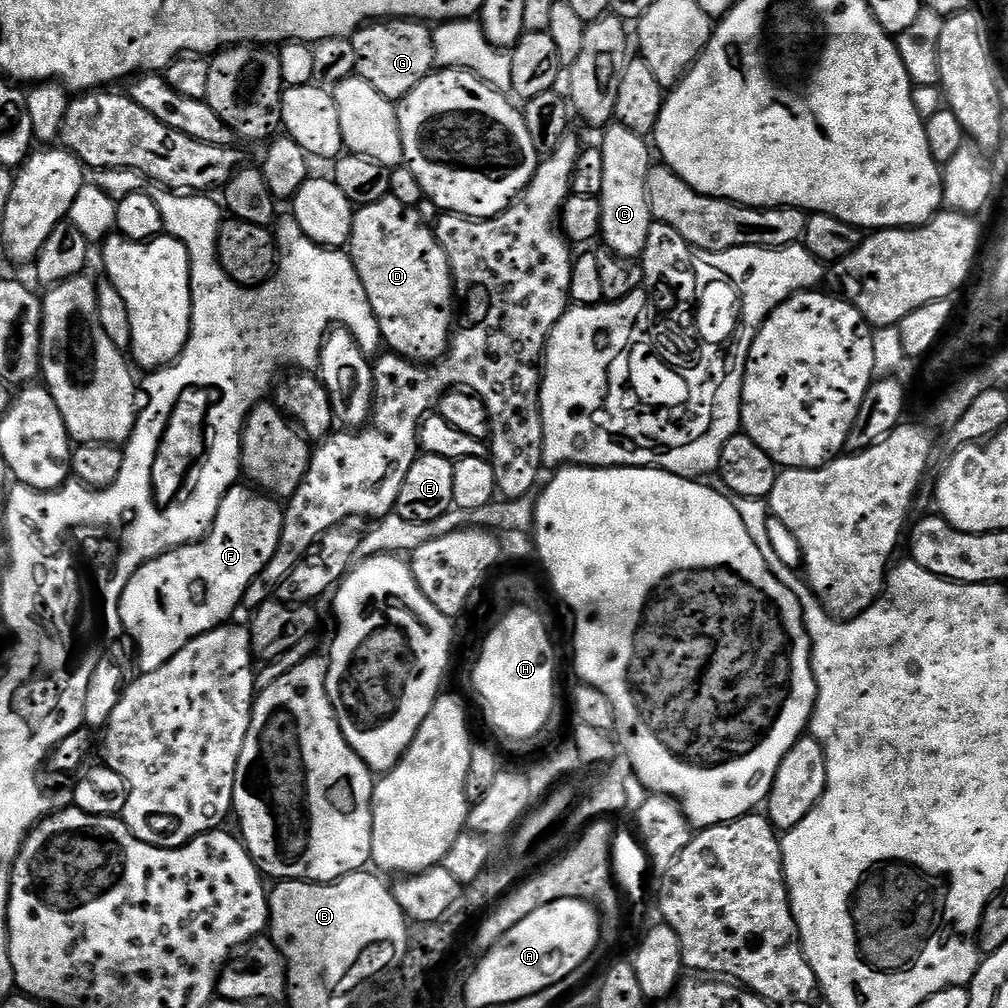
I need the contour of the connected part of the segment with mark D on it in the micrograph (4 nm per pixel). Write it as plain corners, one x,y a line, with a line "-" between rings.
391,194
378,202
357,207
346,251
354,262
354,270
358,270
358,278
362,278
374,318
378,318
381,341
396,355
427,366
442,359
452,343
454,289
452,264
446,250
436,241
435,231
429,225
428,228
424,225
418,212
415,207
403,205

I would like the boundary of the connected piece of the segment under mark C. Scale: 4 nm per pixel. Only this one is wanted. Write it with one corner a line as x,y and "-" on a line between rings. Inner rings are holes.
618,122
603,129
602,136
604,141
598,144
602,154
600,236
608,243
605,244
607,251
617,256
640,258
644,254
646,234
650,234
650,226
654,223
648,201
648,170
654,163
654,156
645,137
634,134
634,130
626,130
626,126

